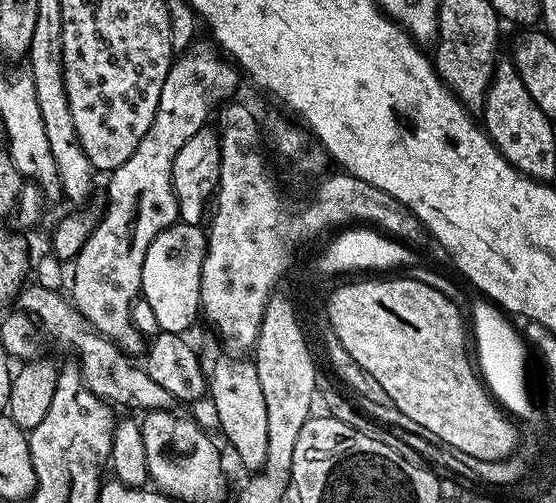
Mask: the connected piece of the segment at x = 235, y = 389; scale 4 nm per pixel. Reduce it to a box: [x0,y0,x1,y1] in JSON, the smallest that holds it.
[200,345,267,472]

